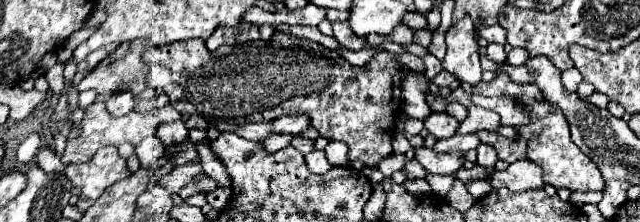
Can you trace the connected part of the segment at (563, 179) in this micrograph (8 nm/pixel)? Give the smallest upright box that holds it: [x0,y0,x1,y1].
[469,74,605,192]

